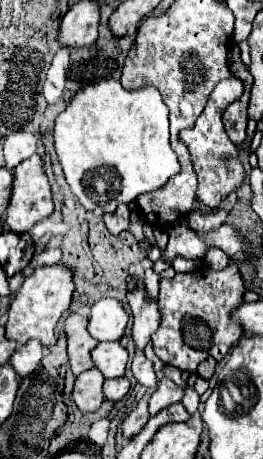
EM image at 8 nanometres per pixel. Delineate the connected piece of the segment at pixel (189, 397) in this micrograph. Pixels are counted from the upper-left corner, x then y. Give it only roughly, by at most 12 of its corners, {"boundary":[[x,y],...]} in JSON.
{"boundary":[[193,387],[185,389],[183,407],[189,415],[199,407],[199,395]]}

